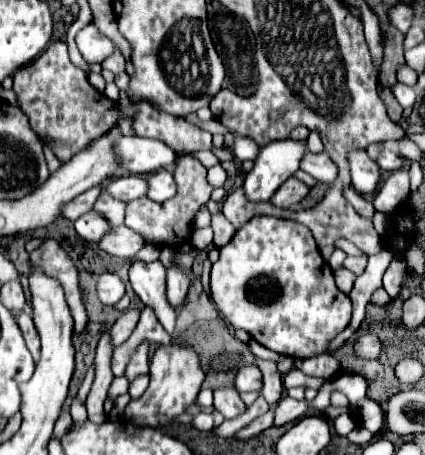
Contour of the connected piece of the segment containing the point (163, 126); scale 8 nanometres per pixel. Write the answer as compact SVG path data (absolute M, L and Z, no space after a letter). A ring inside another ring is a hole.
M137 103L131 127L139 137L151 137L167 143L177 153L191 153L199 149L209 149L221 161L231 161L233 155L227 147L215 147L211 133L201 129L195 123L189 123L185 117L173 117L169 113L157 111L149 103Z

